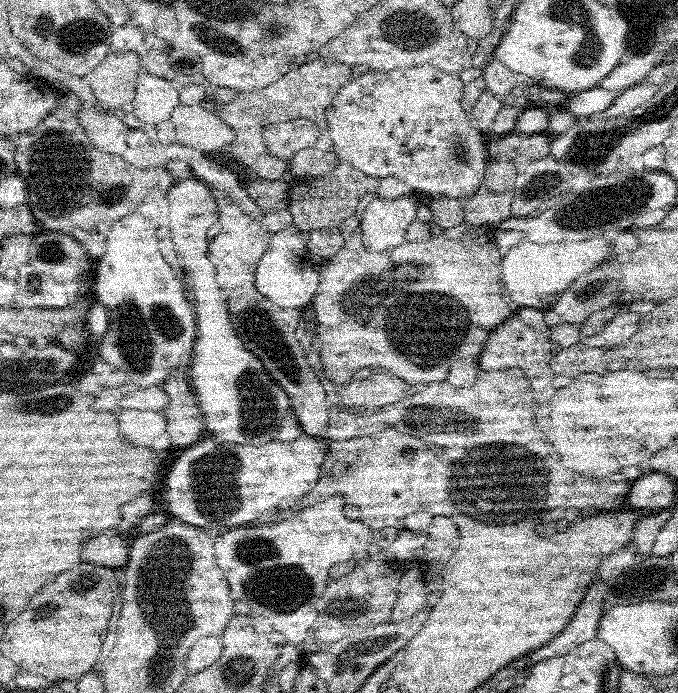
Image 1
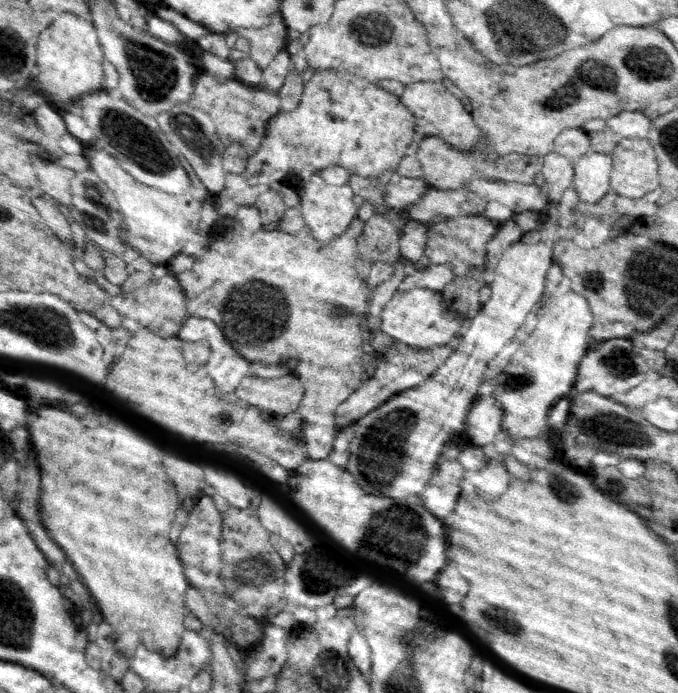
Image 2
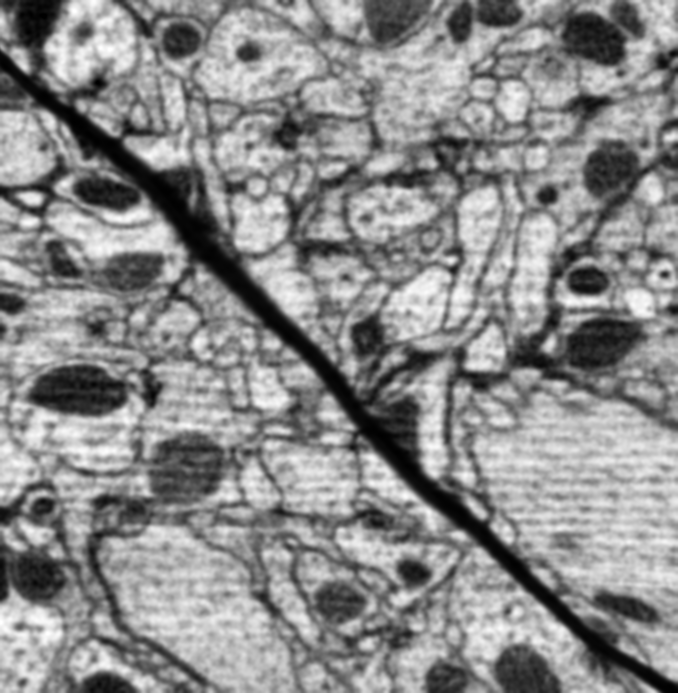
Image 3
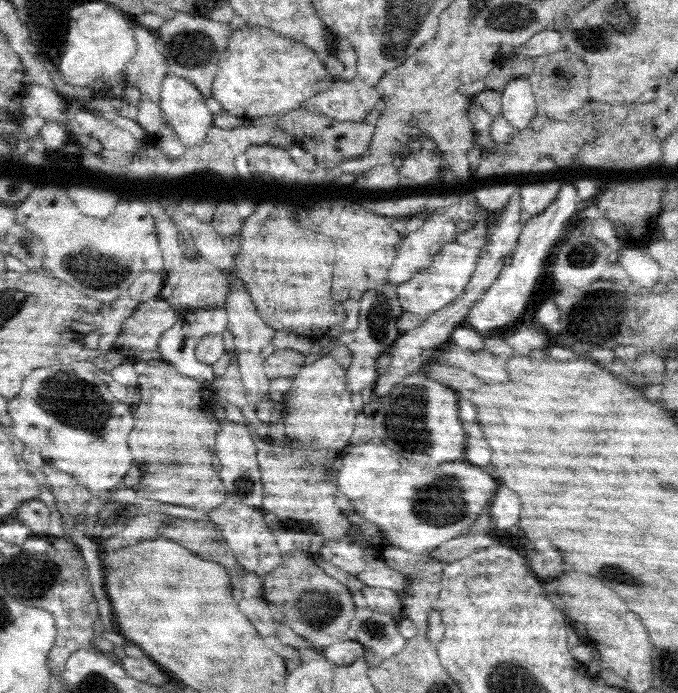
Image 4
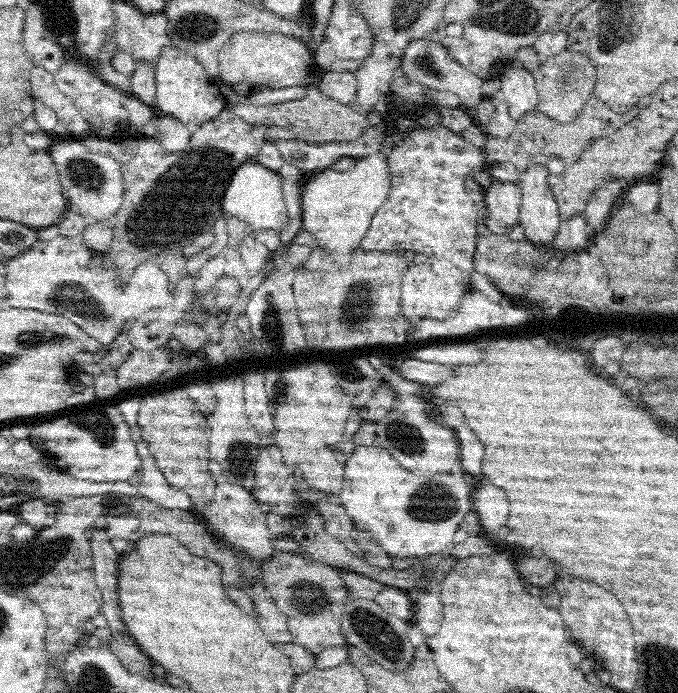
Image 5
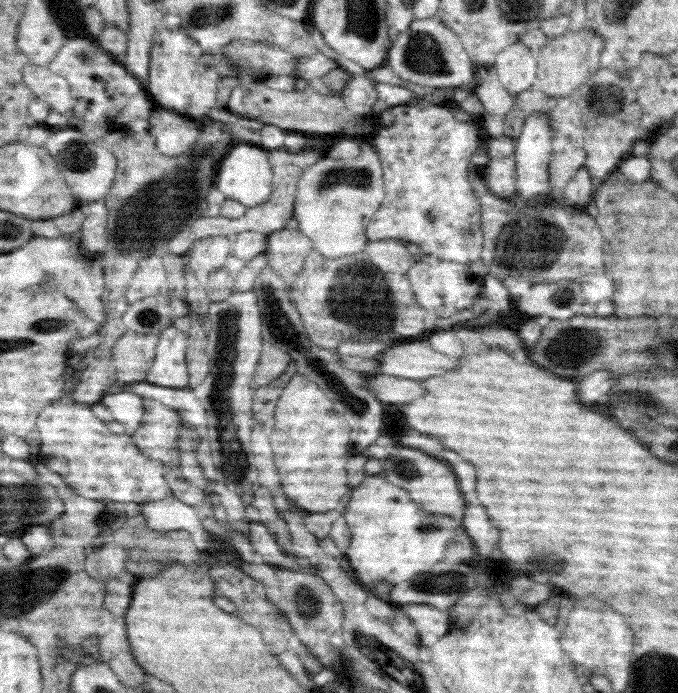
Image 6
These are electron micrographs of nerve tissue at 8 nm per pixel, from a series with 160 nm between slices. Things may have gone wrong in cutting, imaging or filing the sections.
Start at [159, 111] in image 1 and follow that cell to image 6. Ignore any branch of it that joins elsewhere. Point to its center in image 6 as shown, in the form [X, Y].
[514, 66]

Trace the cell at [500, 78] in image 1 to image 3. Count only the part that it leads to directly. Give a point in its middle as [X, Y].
[143, 79]

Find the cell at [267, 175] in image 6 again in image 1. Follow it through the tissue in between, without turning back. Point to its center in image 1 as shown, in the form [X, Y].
[385, 222]

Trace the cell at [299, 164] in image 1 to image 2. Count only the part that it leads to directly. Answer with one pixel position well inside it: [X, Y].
[400, 192]

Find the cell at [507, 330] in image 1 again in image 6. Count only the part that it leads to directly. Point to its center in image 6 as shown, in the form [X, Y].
[132, 354]

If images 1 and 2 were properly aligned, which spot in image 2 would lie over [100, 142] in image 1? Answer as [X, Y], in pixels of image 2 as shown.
[627, 241]

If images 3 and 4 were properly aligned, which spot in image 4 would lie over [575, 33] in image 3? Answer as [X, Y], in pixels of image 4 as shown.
[580, 40]

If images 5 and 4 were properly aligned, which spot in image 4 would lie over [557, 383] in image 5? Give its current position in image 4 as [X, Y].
[559, 392]

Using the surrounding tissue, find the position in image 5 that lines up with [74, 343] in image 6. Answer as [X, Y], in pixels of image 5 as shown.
[75, 359]

